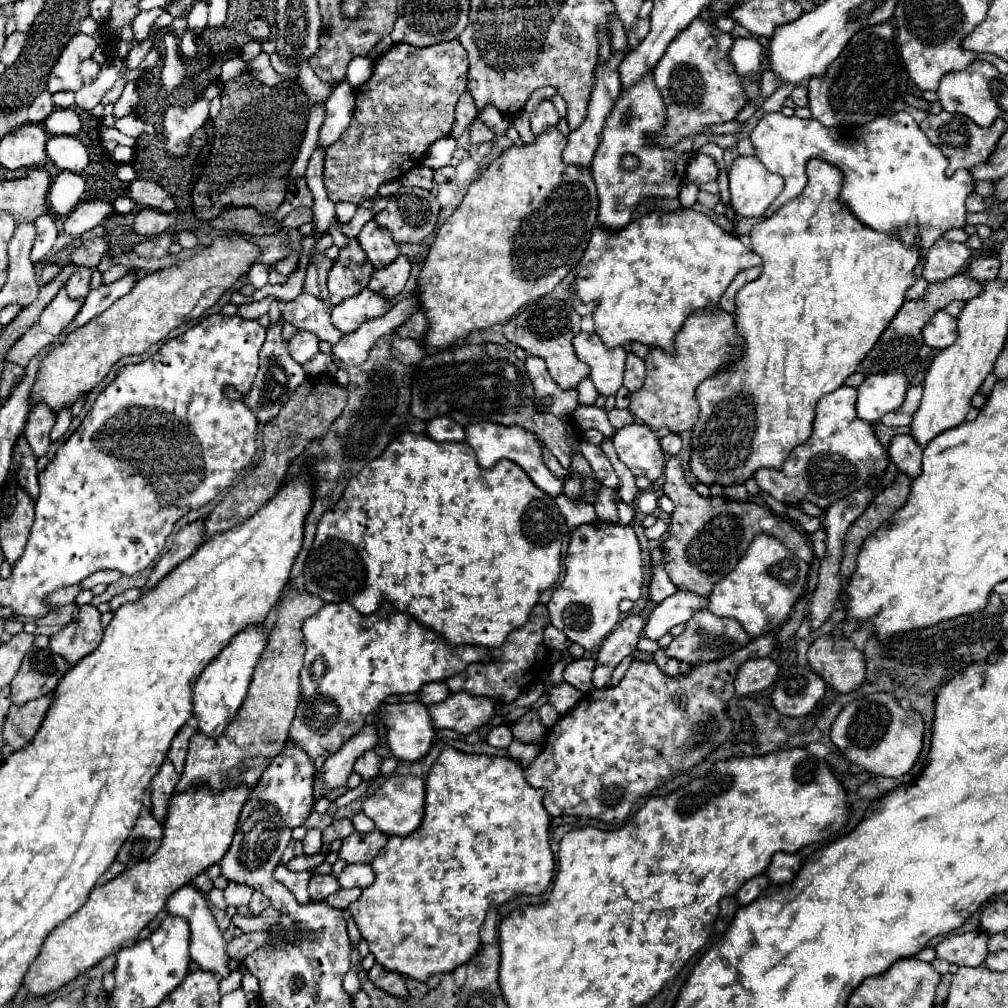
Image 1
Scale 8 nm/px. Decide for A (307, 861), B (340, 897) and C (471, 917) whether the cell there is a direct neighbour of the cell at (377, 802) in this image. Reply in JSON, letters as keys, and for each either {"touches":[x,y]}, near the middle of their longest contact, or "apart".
{"A":"apart","B":"apart","C":{"touches":[423,816]}}

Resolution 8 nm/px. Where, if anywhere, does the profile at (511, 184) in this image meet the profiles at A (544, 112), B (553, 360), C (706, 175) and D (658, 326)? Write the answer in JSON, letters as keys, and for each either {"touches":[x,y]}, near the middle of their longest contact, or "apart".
{"A":{"touches":[545,128]},"B":{"touches":[510,319]},"C":"apart","D":{"touches":[585,248]}}

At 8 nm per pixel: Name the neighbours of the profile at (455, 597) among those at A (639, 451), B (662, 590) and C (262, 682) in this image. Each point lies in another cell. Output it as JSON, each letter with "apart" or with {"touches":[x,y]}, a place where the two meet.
{"A":"apart","B":"apart","C":{"touches":[313,594]}}

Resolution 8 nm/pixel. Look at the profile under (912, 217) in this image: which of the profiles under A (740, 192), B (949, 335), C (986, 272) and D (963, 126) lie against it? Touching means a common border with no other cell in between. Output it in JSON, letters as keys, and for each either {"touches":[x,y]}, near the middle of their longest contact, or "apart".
{"A":{"touches":[774,172]},"B":"apart","C":"apart","D":{"touches":[941,153]}}

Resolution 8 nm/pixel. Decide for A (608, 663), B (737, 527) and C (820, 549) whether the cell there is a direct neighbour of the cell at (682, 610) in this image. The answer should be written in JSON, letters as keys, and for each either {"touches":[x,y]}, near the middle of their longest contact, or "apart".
{"A":{"touches":[644,626]},"B":{"touches":[693,591]},"C":"apart"}

